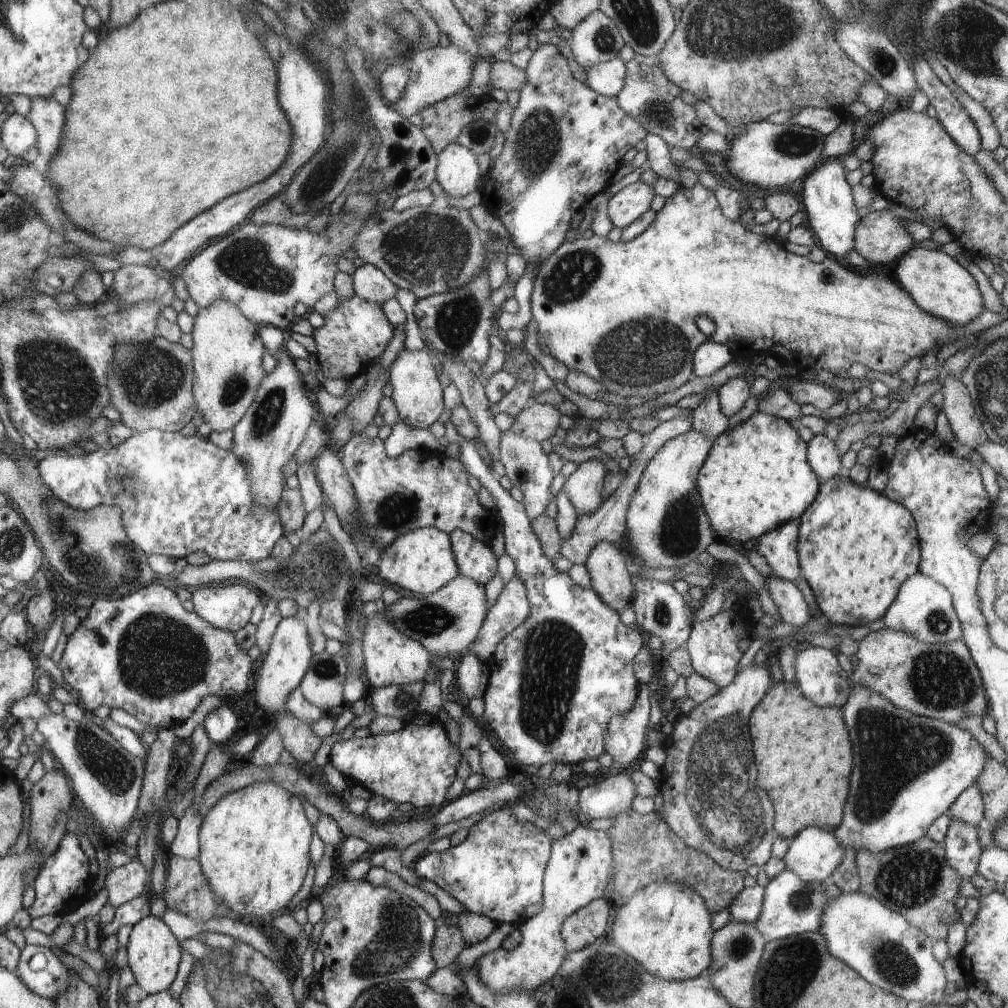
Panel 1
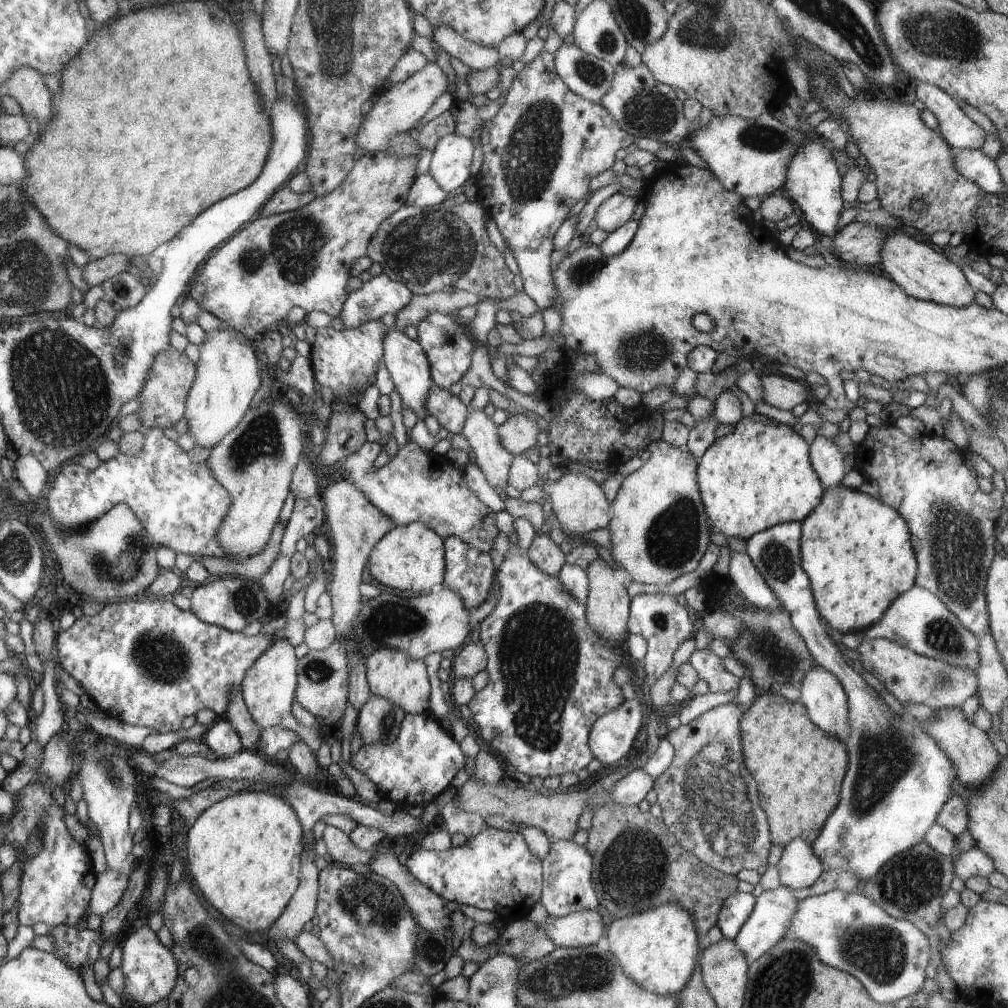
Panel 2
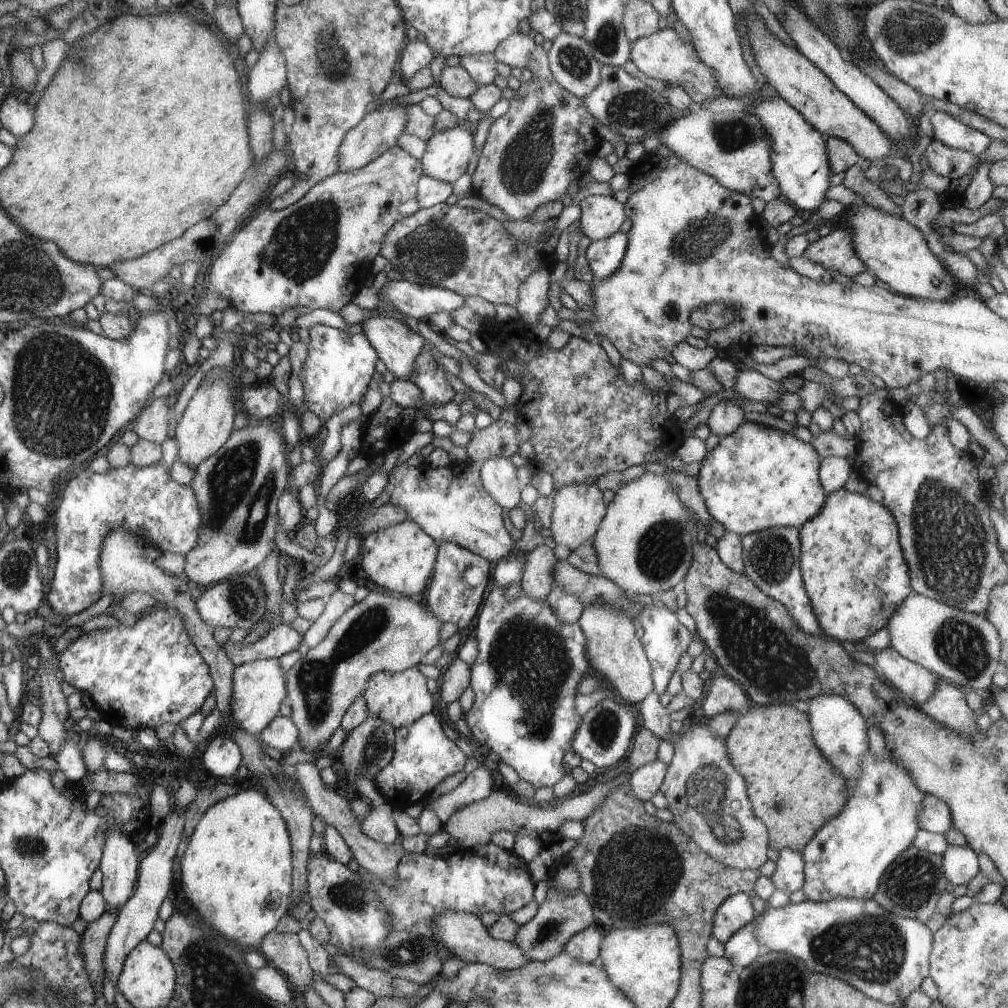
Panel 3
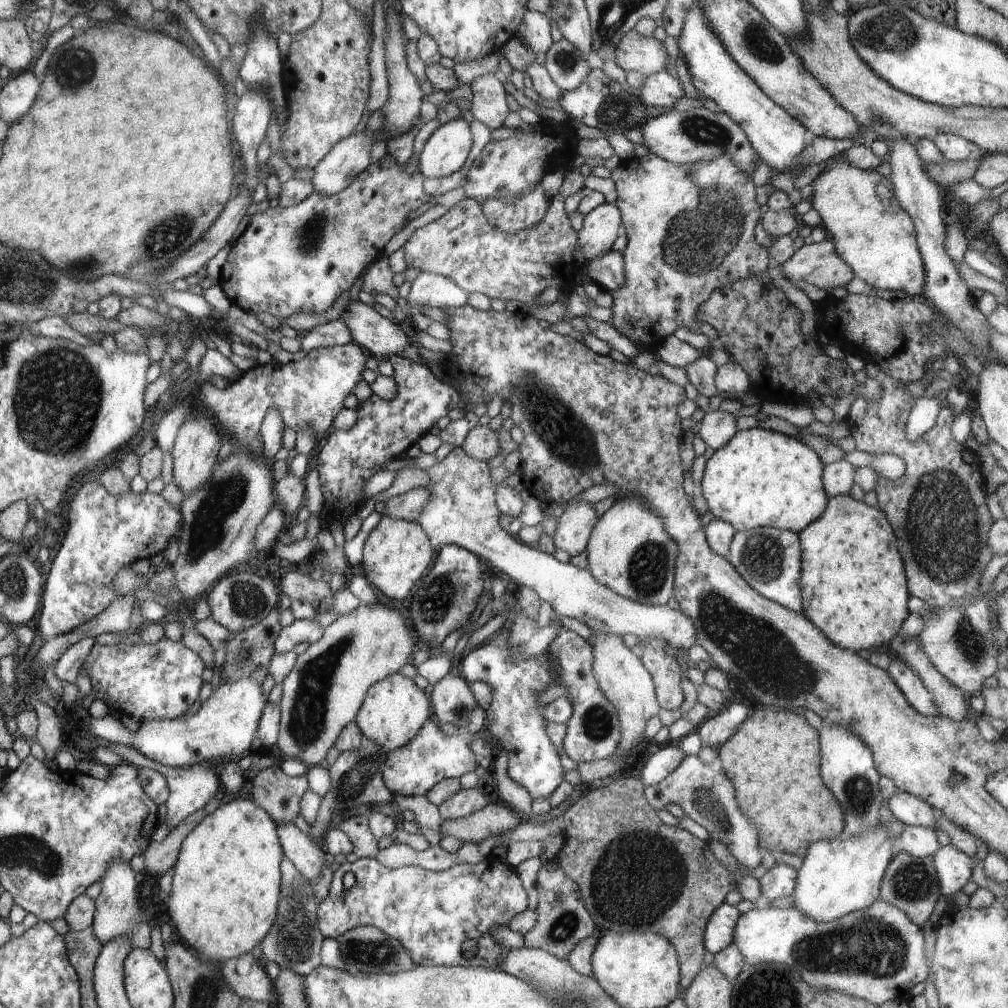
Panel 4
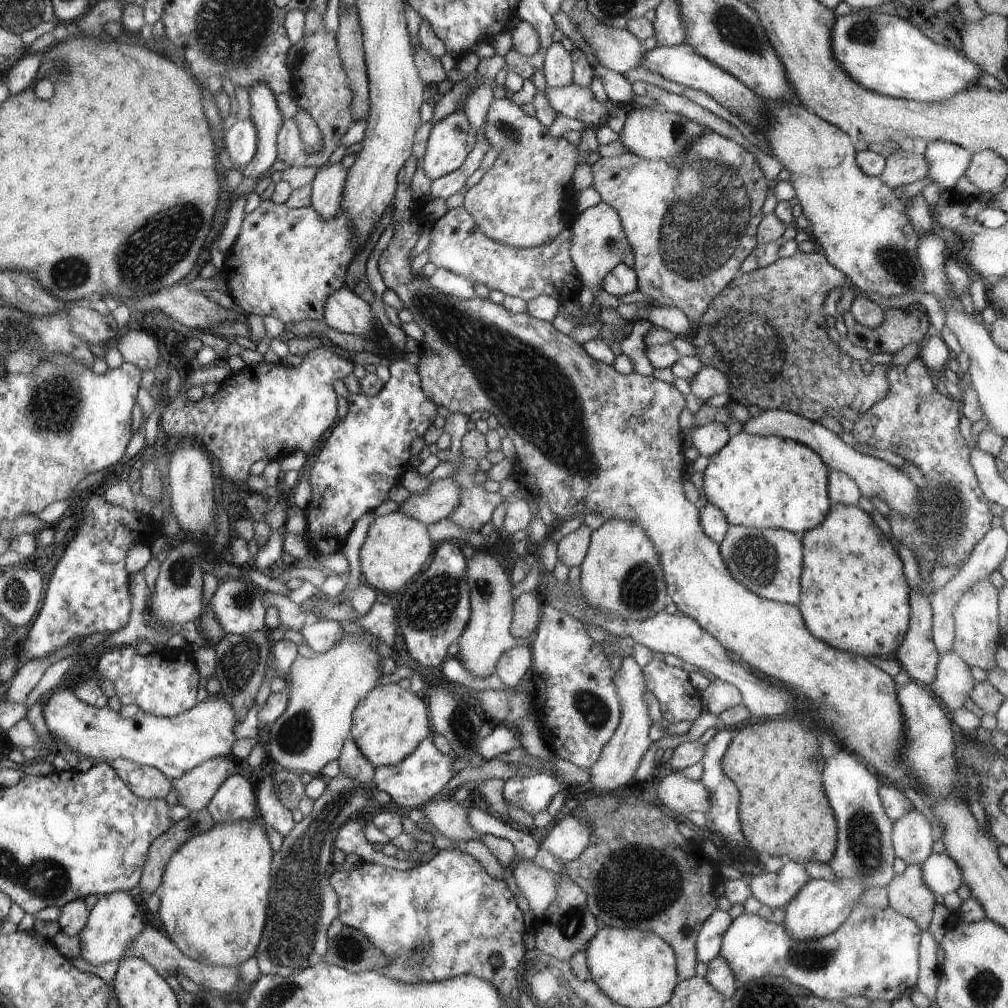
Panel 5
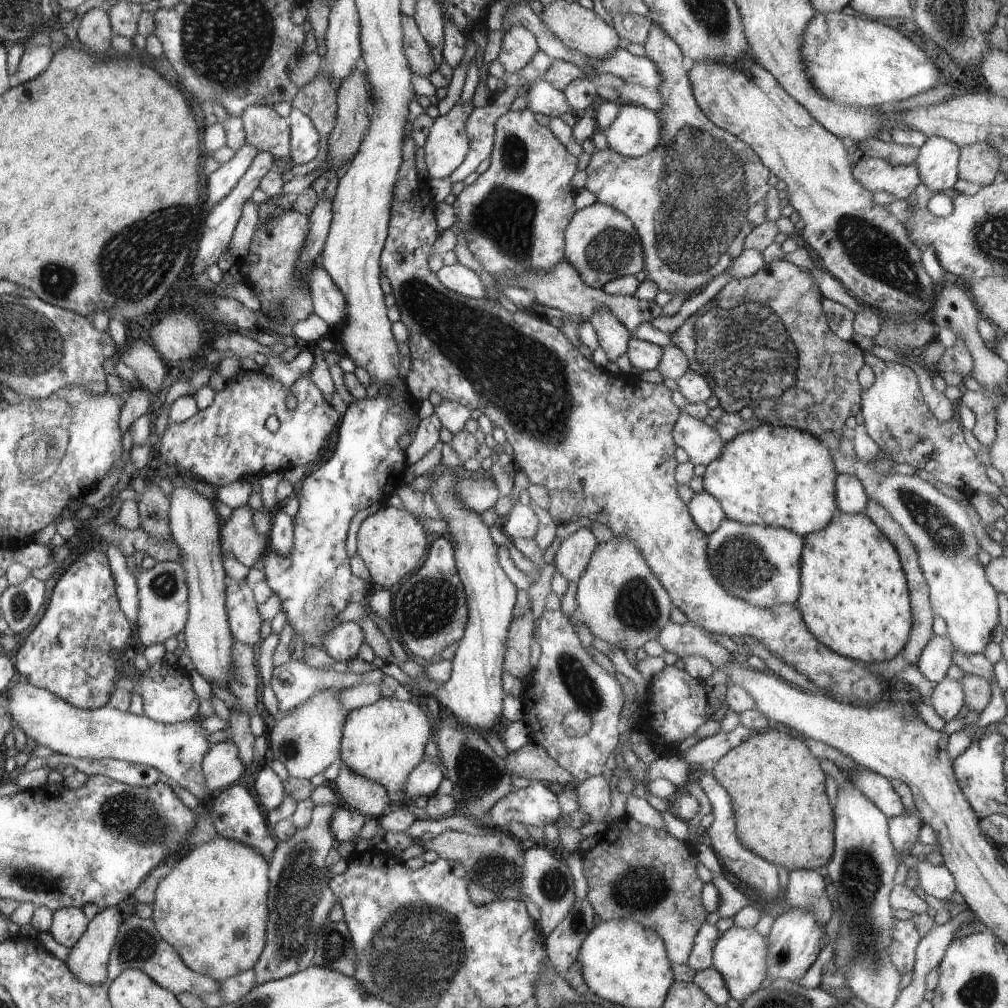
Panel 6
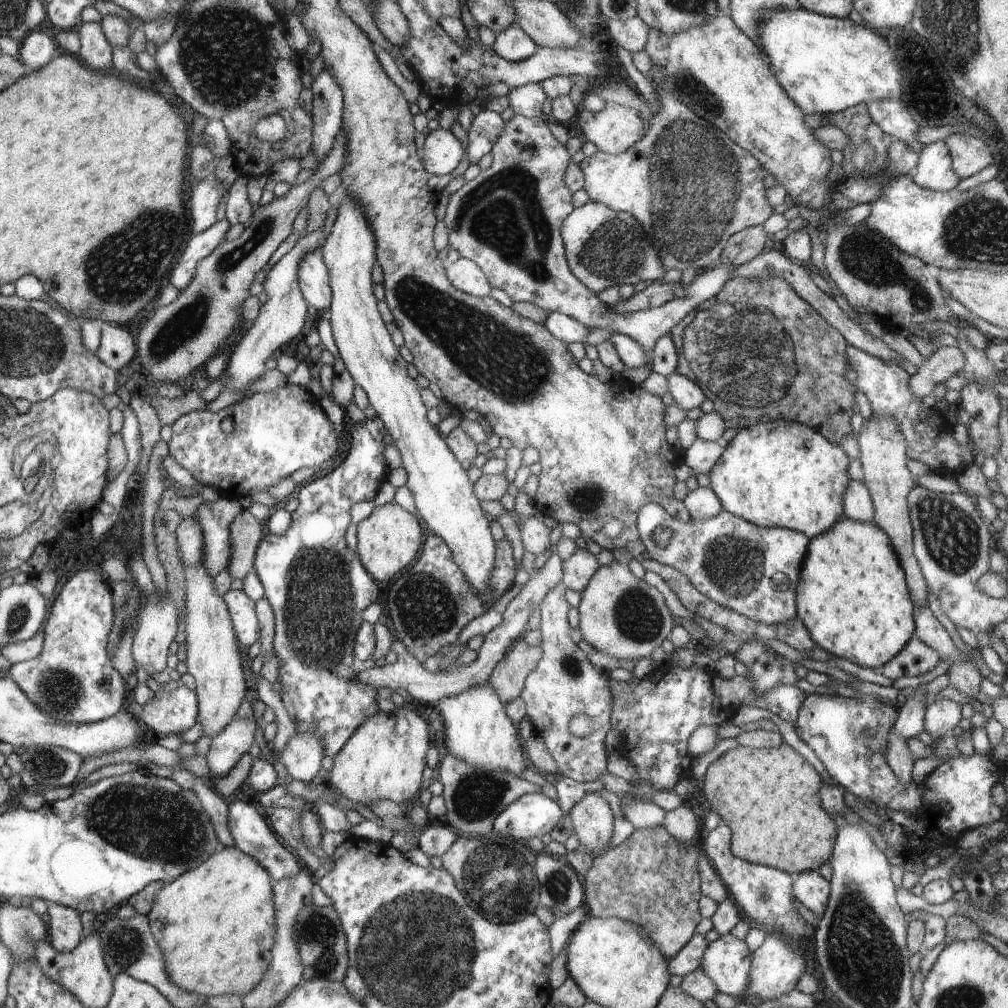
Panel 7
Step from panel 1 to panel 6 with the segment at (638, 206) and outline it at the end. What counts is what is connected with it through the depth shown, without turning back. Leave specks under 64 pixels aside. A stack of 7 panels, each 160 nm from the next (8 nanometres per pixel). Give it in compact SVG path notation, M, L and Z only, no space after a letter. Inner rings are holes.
M596 201L577 210L564 233L565 258L589 287L602 289L614 279L635 276L645 269L644 251L634 223L619 210ZM606 308L599 309L589 320L596 331L599 346L606 352L609 362L616 362L627 351L628 329Z

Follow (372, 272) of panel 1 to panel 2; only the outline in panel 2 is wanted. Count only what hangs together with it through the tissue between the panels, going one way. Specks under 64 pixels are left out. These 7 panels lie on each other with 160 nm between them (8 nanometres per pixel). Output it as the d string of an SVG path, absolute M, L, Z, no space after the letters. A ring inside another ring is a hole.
M381 274L372 277L360 289L350 292L345 310L339 314L340 320L346 328L353 329L384 316L386 312L396 315L412 300L412 296L413 291L405 283Z

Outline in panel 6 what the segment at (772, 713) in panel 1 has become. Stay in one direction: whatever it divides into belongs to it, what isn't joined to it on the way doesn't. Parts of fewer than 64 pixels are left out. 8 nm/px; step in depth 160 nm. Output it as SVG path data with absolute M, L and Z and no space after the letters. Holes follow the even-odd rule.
M769 730L734 747L730 752L714 762L712 774L730 795L735 812L738 838L748 850L761 856L769 863L778 864L791 871L794 869L812 869L826 866L833 855L835 843L835 816L826 797L824 782L826 776L820 768L820 760L814 757L802 738L795 733Z

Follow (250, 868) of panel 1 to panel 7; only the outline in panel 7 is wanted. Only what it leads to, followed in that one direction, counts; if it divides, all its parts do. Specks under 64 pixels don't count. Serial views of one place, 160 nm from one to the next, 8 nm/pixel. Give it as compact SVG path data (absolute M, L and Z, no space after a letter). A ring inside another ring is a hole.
M218 846L217 851L198 868L165 884L156 893L146 916L153 937L161 948L170 980L206 1000L220 994L236 994L243 998L265 977L273 960L277 907L273 901L272 878L254 857L237 848Z

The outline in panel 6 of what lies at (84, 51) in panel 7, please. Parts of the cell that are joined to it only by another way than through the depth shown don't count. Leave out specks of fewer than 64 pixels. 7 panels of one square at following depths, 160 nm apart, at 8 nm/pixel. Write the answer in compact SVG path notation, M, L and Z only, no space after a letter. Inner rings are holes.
M96 8L87 11L77 28L76 41L82 42L87 49L96 54L111 50L113 32L108 13Z

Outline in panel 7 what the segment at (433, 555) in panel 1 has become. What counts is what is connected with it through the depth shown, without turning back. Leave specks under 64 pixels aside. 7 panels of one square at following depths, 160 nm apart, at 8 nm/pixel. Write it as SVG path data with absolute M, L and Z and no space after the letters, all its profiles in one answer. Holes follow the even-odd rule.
M386 503L374 507L372 513L357 524L357 553L365 569L378 582L392 580L412 558L418 556L424 532L416 516L398 504Z

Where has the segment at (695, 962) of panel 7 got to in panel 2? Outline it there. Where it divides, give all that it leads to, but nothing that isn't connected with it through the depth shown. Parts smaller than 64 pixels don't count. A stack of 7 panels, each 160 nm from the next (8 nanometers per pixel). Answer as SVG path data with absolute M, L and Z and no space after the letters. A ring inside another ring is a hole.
M736 892L730 895L718 913L716 925L720 928L723 938L734 940L738 931L748 920L755 907L756 898L752 893Z

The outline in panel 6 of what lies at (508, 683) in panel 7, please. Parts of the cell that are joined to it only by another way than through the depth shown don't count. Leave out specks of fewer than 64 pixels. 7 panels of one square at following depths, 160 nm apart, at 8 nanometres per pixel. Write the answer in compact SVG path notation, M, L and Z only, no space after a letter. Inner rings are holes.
M532 611L513 620L512 628L509 630L505 656L506 674L523 681L524 676L529 676L534 670L530 663L530 644L532 643L534 617Z

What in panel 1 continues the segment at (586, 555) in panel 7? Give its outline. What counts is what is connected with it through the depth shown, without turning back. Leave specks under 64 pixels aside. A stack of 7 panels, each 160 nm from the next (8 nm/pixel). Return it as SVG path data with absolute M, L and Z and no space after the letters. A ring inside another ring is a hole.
M599 459L588 460L578 466L578 469L566 479L563 490L570 498L572 506L578 515L592 514L602 504L602 488L608 466Z

